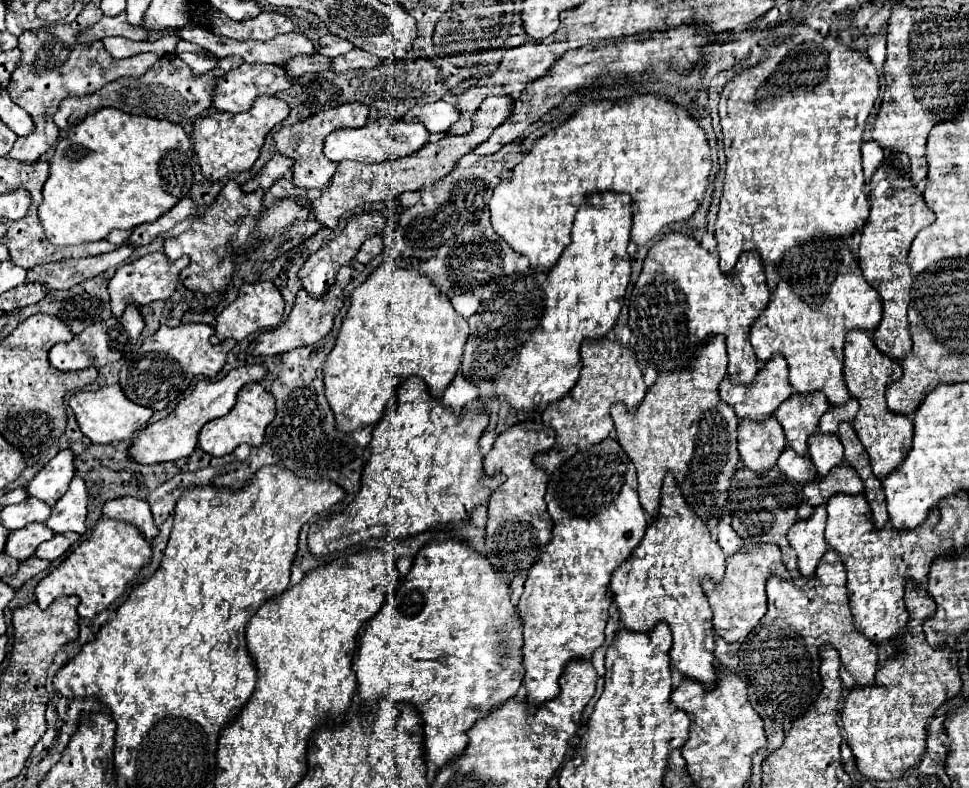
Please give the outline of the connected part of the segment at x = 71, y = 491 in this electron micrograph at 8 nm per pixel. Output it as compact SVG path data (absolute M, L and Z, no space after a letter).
M74 477L70 481L68 491L56 501L56 505L52 507L52 515L48 517L46 525L54 531L54 533L78 533L84 535L86 533L86 507L88 507L88 493L86 493L86 485L80 477Z

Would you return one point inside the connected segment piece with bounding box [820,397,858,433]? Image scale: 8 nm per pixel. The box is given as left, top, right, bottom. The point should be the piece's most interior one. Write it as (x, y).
(834, 416)

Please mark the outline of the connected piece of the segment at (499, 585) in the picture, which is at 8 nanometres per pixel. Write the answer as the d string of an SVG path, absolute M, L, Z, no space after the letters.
M438 533L414 557L414 565L402 587L382 605L360 633L353 670L360 687L360 705L370 711L382 697L408 701L418 707L424 721L426 761L436 769L460 755L468 743L466 731L492 707L514 697L524 679L522 625L518 607L512 603L510 583L476 549L458 537Z

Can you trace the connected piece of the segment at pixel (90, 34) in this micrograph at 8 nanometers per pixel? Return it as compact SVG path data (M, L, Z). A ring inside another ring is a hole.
M126 13L114 15L114 17L102 17L98 23L88 25L82 33L80 33L80 43L88 45L92 41L100 41L104 37L110 35L120 35L132 41L146 41L148 39L148 31L140 29L140 27L132 27L130 23L126 23Z

